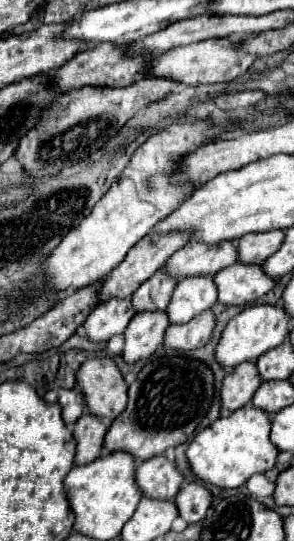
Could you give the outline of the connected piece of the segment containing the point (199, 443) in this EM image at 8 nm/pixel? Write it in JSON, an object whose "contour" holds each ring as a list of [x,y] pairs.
{"contour":[[[246,404],[226,416],[220,416],[216,422],[206,426],[194,436],[186,450],[188,462],[194,474],[204,482],[220,488],[238,488],[252,474],[268,472],[276,466],[278,448],[270,442],[270,414],[262,408]]]}

